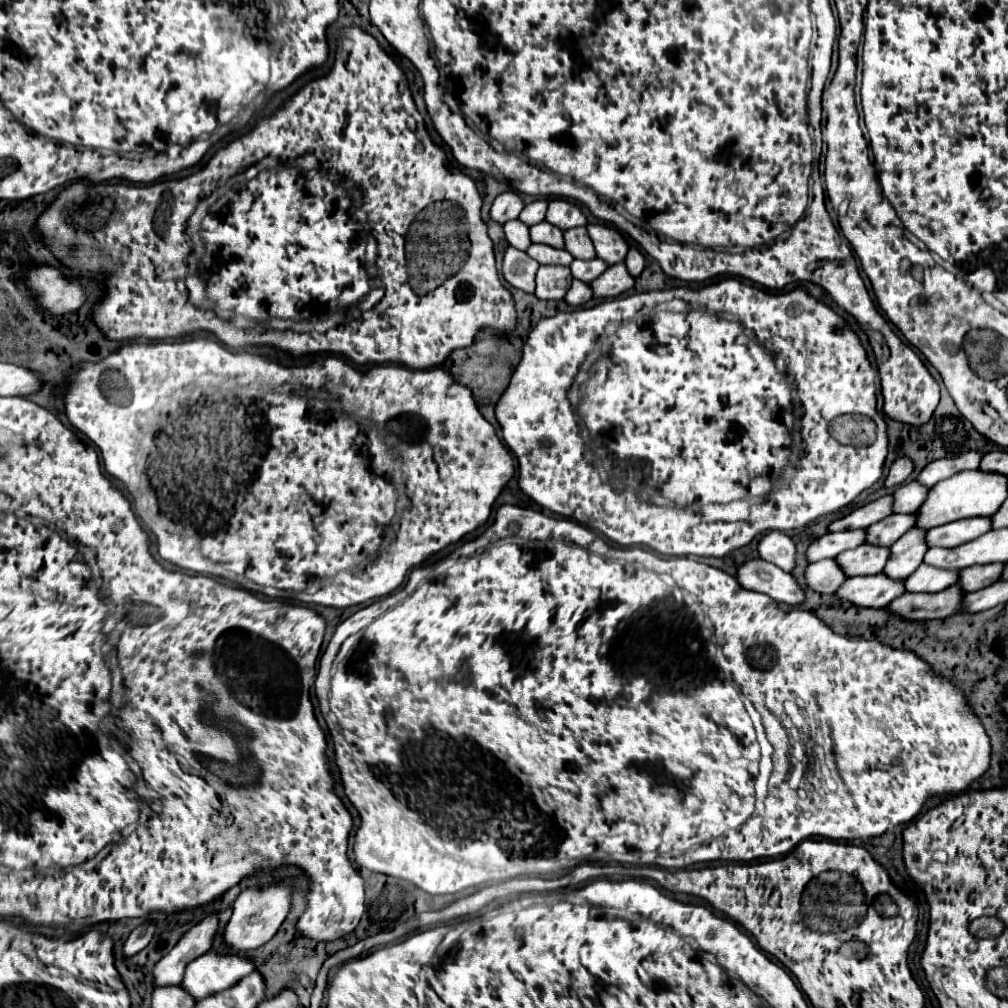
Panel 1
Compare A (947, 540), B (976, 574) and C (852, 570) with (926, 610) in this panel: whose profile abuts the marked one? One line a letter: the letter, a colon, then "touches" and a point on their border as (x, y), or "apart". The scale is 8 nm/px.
A: apart
B: touches (960, 589)
C: apart

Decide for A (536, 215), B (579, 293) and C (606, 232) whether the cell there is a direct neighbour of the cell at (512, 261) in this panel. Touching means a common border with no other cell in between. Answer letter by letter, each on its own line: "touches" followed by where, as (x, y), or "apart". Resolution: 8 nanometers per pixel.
A: apart
B: apart
C: apart

